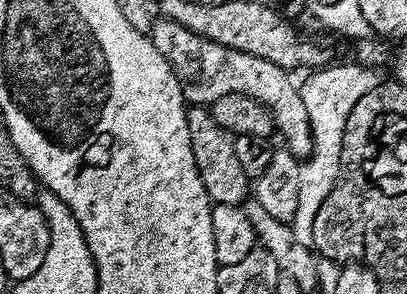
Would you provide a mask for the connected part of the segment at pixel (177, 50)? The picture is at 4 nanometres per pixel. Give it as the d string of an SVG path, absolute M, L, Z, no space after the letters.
M160 16L157 19L152 30L150 29L150 37L154 48L164 57L180 82L185 103L207 107L227 94L241 94L252 98L268 110L275 133L284 137L283 145L293 157L304 160L311 155L312 129L308 113L306 106L302 104L297 83L292 83L293 75L289 71L283 70L278 64L270 64L270 60L214 44L212 40L206 40L182 28L169 18Z

